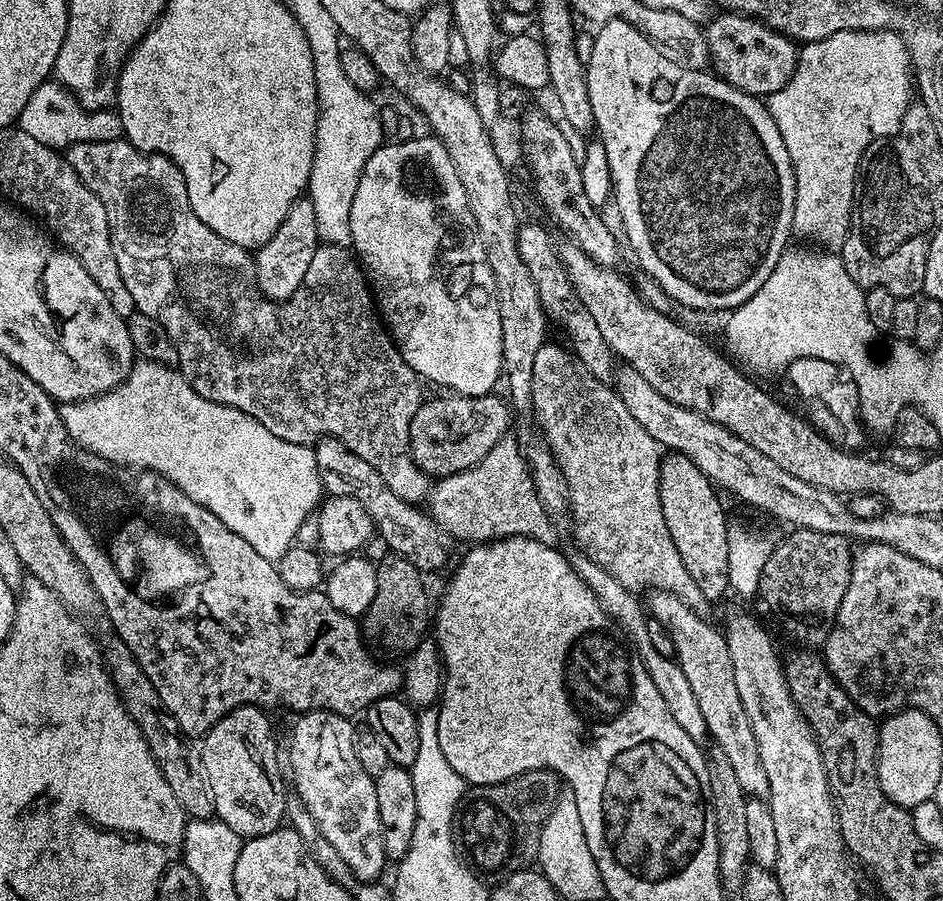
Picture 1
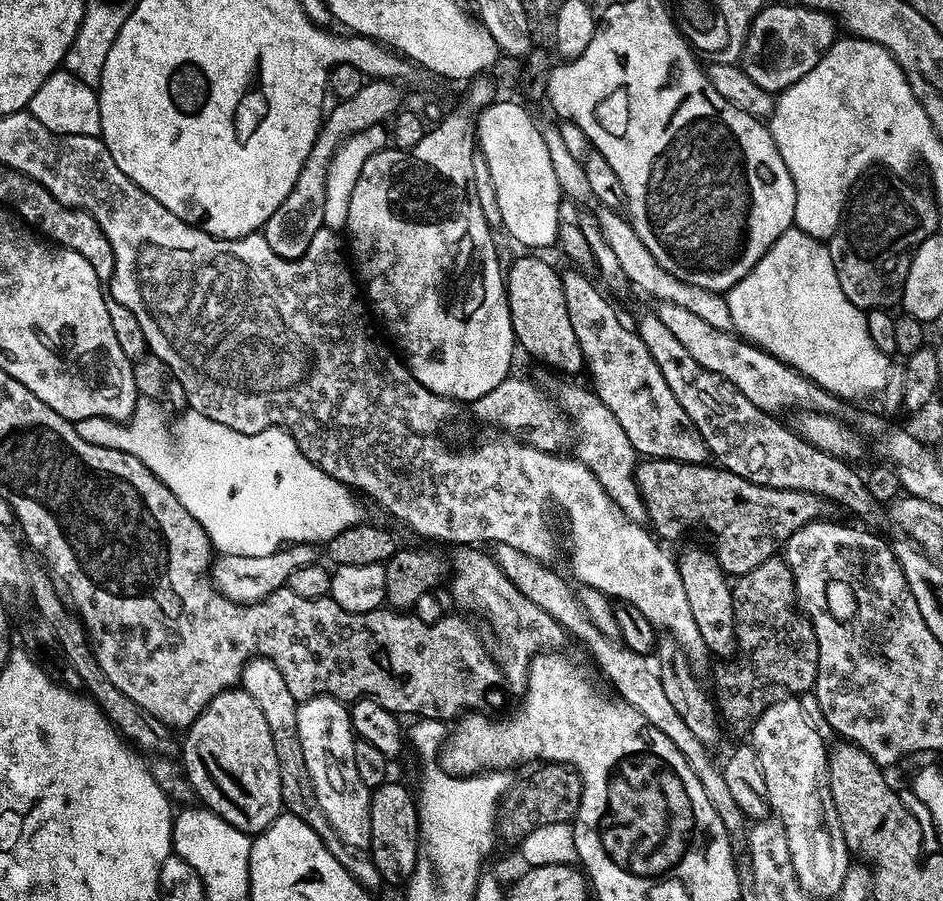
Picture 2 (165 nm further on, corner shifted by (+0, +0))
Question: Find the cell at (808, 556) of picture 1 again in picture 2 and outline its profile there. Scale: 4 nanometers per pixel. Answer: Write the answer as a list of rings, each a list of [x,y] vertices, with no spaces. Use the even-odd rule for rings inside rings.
[[[774,555],[731,585],[734,618],[740,621],[736,634],[746,641],[744,648],[763,679],[785,688],[785,693],[811,693],[818,674],[818,642],[812,621],[798,607],[796,579],[785,559]]]

